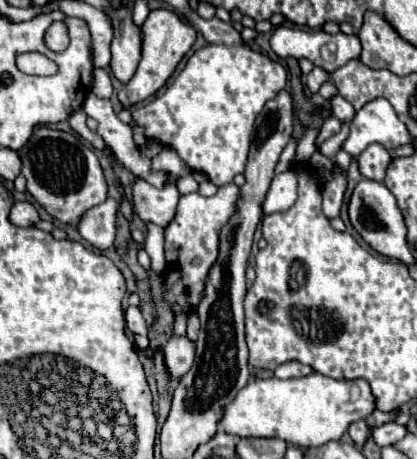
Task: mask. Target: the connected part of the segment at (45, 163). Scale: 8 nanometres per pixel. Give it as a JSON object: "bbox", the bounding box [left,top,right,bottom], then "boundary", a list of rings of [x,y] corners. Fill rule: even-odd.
{"bbox":[19,126,107,228],"boundary":[[[41,126],[19,150],[19,158],[23,164],[21,174],[27,178],[27,192],[61,224],[77,228],[83,214],[107,198],[107,182],[99,160],[75,134]]]}

